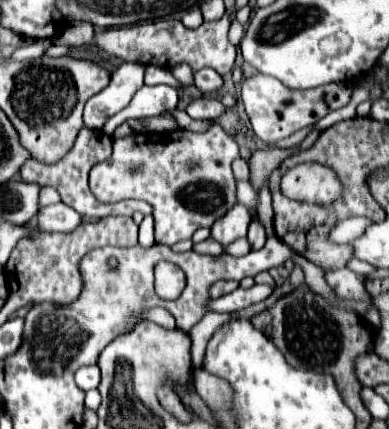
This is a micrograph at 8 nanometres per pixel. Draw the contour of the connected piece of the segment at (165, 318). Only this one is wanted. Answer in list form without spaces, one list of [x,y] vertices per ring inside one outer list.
[[[154,307],[154,309],[148,309],[148,311],[144,311],[142,313],[142,321],[154,321],[156,325],[162,325],[164,329],[174,329],[176,327],[176,321],[174,321],[174,317],[166,311],[166,309],[162,309],[162,307]]]

